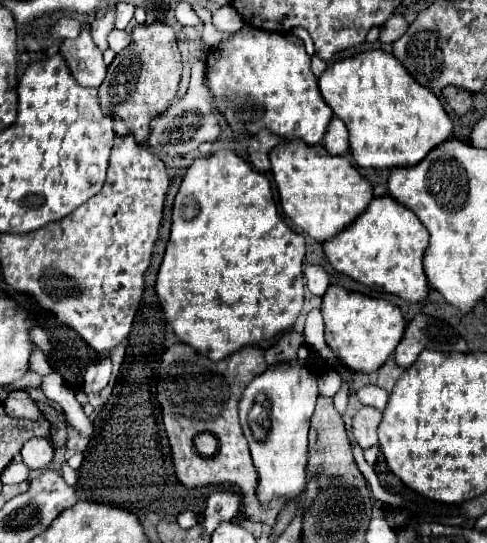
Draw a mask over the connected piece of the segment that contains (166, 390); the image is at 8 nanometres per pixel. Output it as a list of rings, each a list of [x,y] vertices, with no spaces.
[[[174,343],[164,351],[162,367],[166,367],[166,377],[160,377],[156,387],[156,397],[162,407],[162,417],[166,421],[166,433],[172,447],[174,467],[180,483],[186,487],[204,487],[210,483],[234,483],[240,487],[244,495],[246,517],[252,521],[274,525],[274,519],[280,507],[284,507],[286,499],[274,499],[268,509],[262,509],[258,505],[258,499],[254,499],[258,473],[252,465],[248,443],[242,435],[240,417],[238,417],[238,401],[248,381],[252,381],[262,373],[262,369],[266,369],[264,349],[242,347],[236,353],[228,355],[226,359],[210,365],[210,361],[204,355],[198,355],[192,347],[184,343]]]

